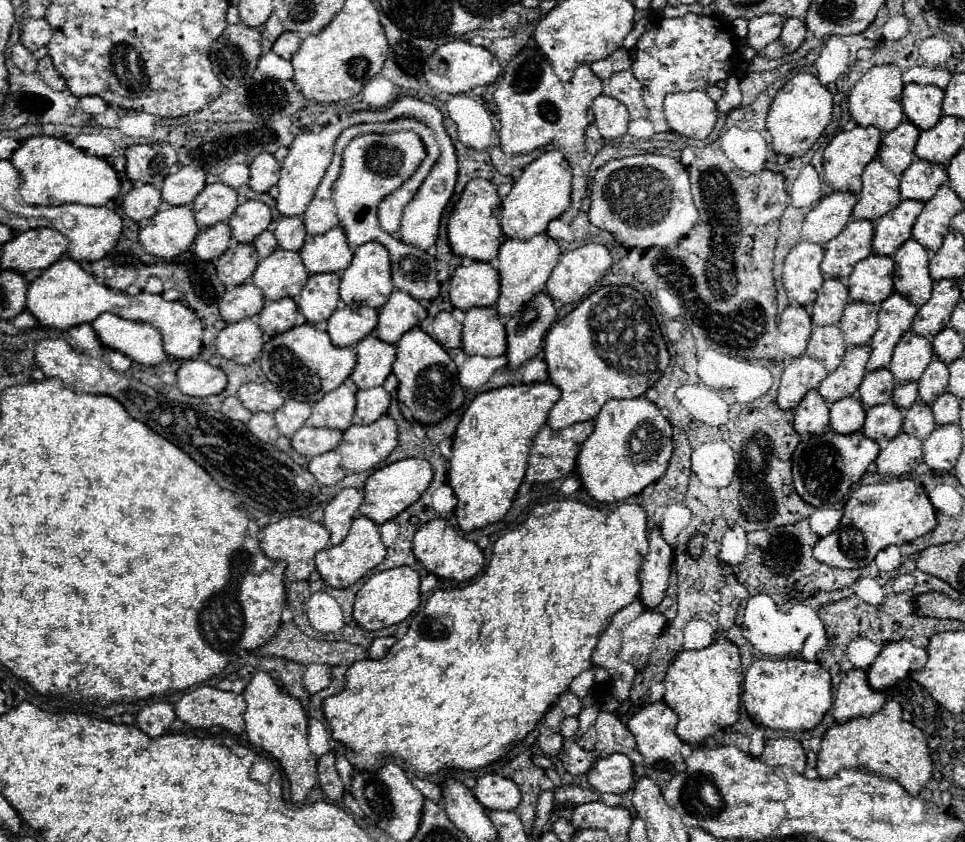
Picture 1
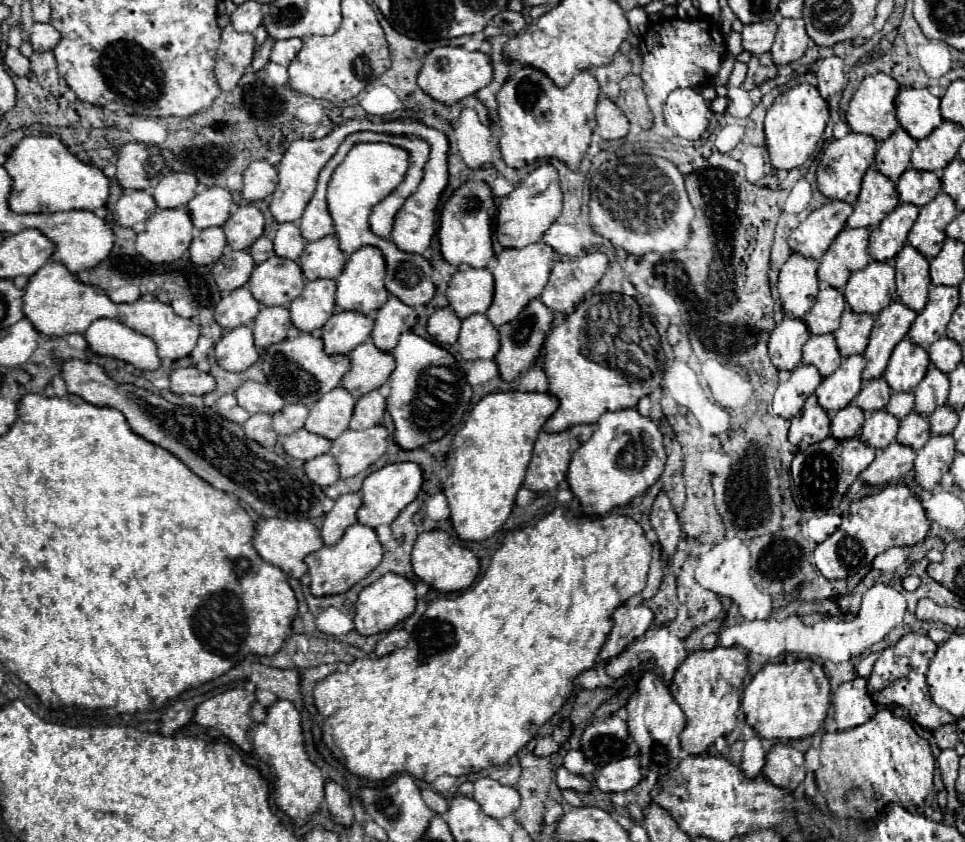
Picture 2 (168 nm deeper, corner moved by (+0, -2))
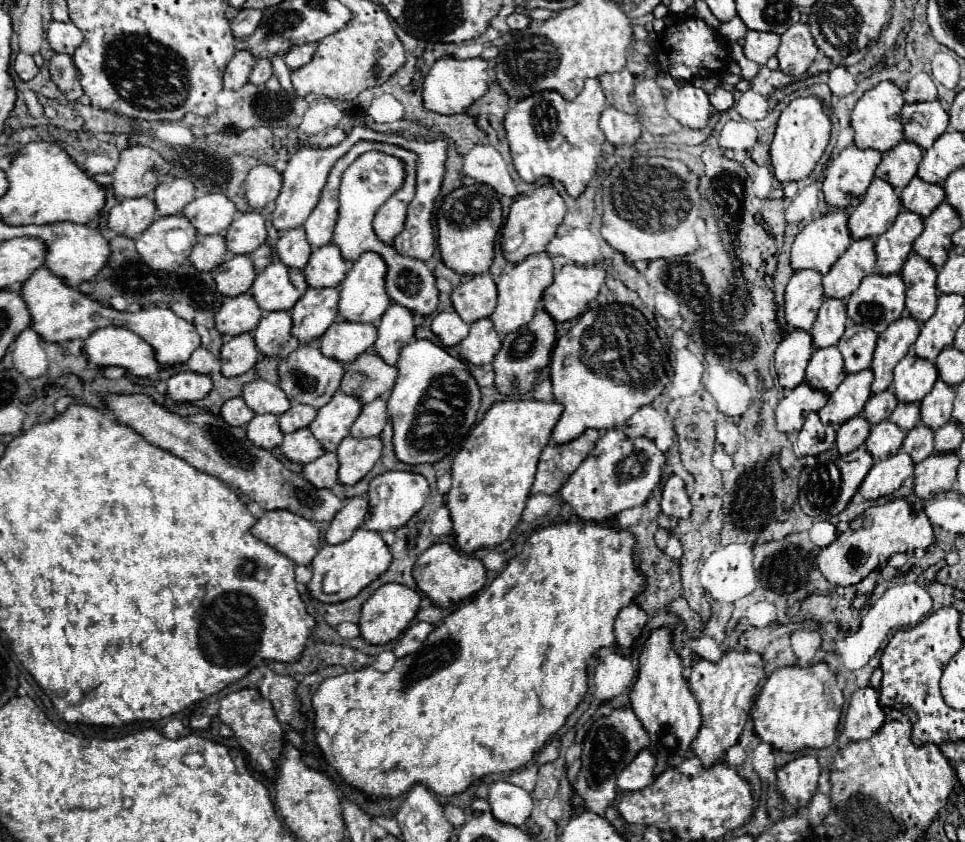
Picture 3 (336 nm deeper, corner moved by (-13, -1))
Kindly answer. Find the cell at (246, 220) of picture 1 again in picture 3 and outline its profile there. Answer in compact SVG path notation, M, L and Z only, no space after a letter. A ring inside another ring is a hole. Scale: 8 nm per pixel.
M250 211L238 215L226 231L226 247L234 255L250 255L266 241L266 227L260 213Z

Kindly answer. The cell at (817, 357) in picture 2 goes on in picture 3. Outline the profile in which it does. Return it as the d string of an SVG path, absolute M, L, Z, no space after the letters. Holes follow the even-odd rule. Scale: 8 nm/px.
M836 347L816 349L812 353L812 359L806 367L806 383L812 389L818 389L822 393L834 393L838 385L844 381L844 361Z

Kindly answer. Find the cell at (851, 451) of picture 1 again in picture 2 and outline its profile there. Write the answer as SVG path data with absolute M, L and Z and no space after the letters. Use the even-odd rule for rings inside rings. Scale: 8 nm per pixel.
M825 438L819 444L813 444L805 452L797 452L791 464L793 474L793 498L803 510L831 510L837 508L843 500L849 486L857 480L857 476L873 462L875 450L865 444L861 438L835 440Z

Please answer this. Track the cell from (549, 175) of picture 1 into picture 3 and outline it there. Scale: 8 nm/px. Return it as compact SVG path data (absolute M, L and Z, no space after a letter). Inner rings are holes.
M552 185L538 187L530 195L518 195L510 207L506 225L502 229L500 243L502 243L504 259L510 265L516 265L518 261L524 261L528 255L542 253L550 243L550 239L554 237L558 225L562 223L564 213L566 213L566 205Z

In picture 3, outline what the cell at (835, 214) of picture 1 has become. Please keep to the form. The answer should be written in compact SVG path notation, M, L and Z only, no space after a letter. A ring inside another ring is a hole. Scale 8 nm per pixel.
M834 211L830 215L814 219L794 239L792 255L790 255L790 267L794 271L816 269L818 273L826 275L830 271L830 265L834 265L834 261L848 249L850 241L852 241L852 237L850 237L850 231L848 231L848 215L844 211Z

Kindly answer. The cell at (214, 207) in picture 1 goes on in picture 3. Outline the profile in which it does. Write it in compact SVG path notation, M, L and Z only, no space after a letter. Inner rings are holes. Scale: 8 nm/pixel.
M210 193L190 201L182 211L198 235L224 233L236 213L236 205L224 193Z

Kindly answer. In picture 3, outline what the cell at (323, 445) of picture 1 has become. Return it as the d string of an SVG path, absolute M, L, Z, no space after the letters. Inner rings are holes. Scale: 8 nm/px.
M298 429L294 433L284 435L280 449L282 449L282 455L294 463L310 463L324 453L322 445L316 441L310 429Z

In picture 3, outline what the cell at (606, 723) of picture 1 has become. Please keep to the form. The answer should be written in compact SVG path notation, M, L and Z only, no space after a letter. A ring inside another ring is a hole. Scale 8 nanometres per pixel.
M630 707L614 709L608 717L598 717L592 723L582 743L582 769L576 781L576 791L586 799L590 811L604 817L606 809L616 799L618 773L648 745L650 745L650 737Z

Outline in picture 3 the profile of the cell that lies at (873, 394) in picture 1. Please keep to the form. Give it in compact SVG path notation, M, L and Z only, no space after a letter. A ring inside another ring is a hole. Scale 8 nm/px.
M888 389L884 393L878 393L878 395L872 395L864 407L864 419L872 425L880 423L880 421L886 421L890 417L890 413L894 411L894 407L898 405L898 399L896 395Z

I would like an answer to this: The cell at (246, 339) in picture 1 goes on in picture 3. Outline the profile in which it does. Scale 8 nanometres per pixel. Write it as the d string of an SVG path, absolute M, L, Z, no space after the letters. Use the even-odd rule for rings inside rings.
M250 333L232 337L220 349L220 361L222 361L220 373L224 377L238 377L250 371L258 359L260 359L260 351Z

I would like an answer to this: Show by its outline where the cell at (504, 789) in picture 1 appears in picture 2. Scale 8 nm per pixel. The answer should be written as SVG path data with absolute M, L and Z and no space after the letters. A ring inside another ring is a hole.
M479 778L475 782L473 798L479 802L483 812L491 818L505 818L519 808L519 794L511 786L503 786L491 778Z

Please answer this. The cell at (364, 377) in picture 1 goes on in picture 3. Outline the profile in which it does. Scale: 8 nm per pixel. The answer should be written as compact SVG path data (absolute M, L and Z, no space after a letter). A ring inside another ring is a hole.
M374 349L362 353L354 363L344 365L344 377L340 381L340 393L358 397L362 405L388 393L394 387L398 369L386 365Z

